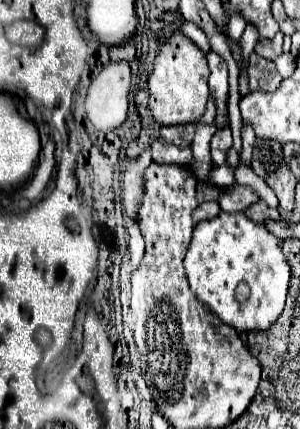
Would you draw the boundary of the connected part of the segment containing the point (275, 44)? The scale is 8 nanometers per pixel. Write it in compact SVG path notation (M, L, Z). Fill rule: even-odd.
M277 33L271 41L259 41L257 47L255 47L255 53L273 61L273 59L277 59L283 53L281 51L281 45L283 45L283 35Z

